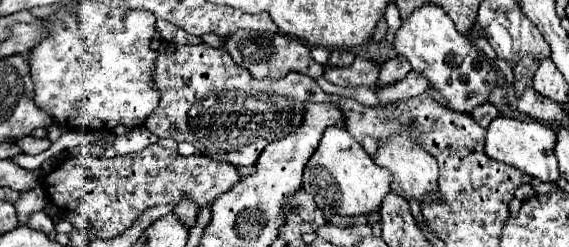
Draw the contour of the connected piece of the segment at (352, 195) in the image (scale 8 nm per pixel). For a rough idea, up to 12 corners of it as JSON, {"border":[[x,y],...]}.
{"border":[[325,130],[303,174],[325,216],[369,216],[391,192],[349,132]]}

